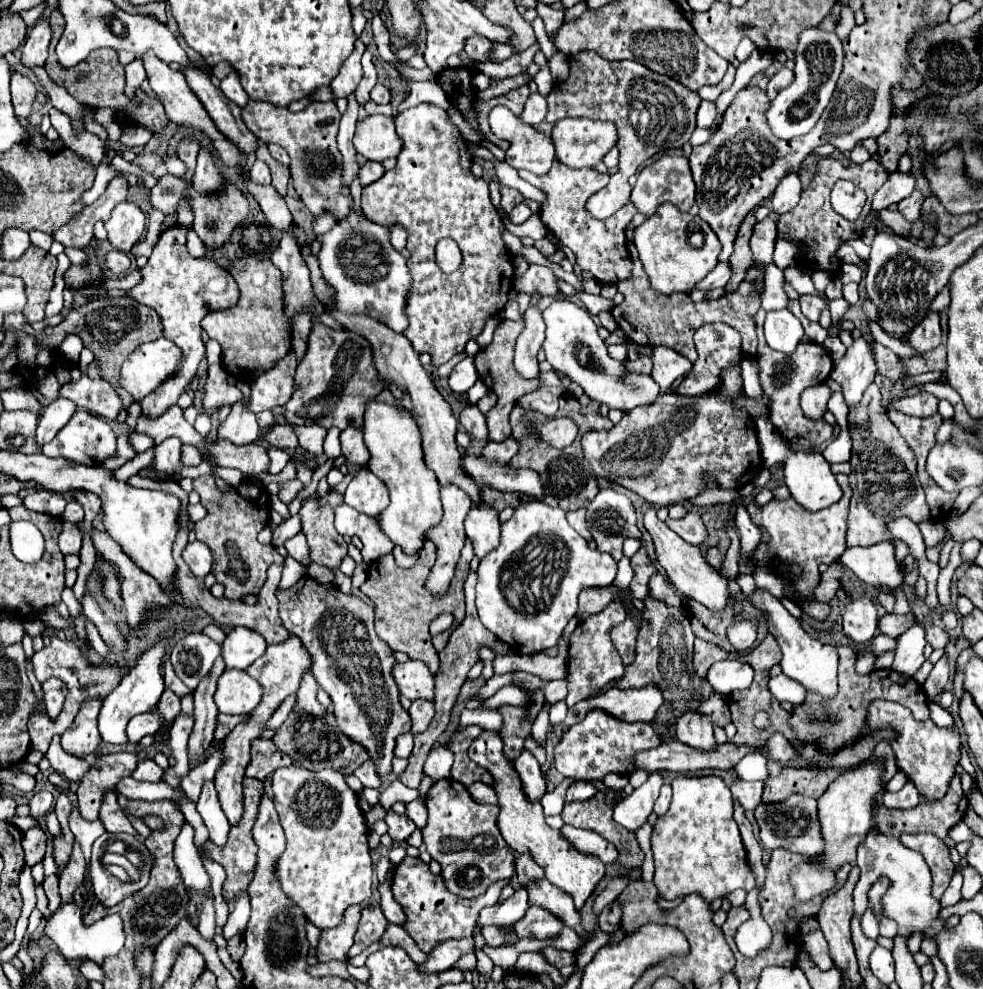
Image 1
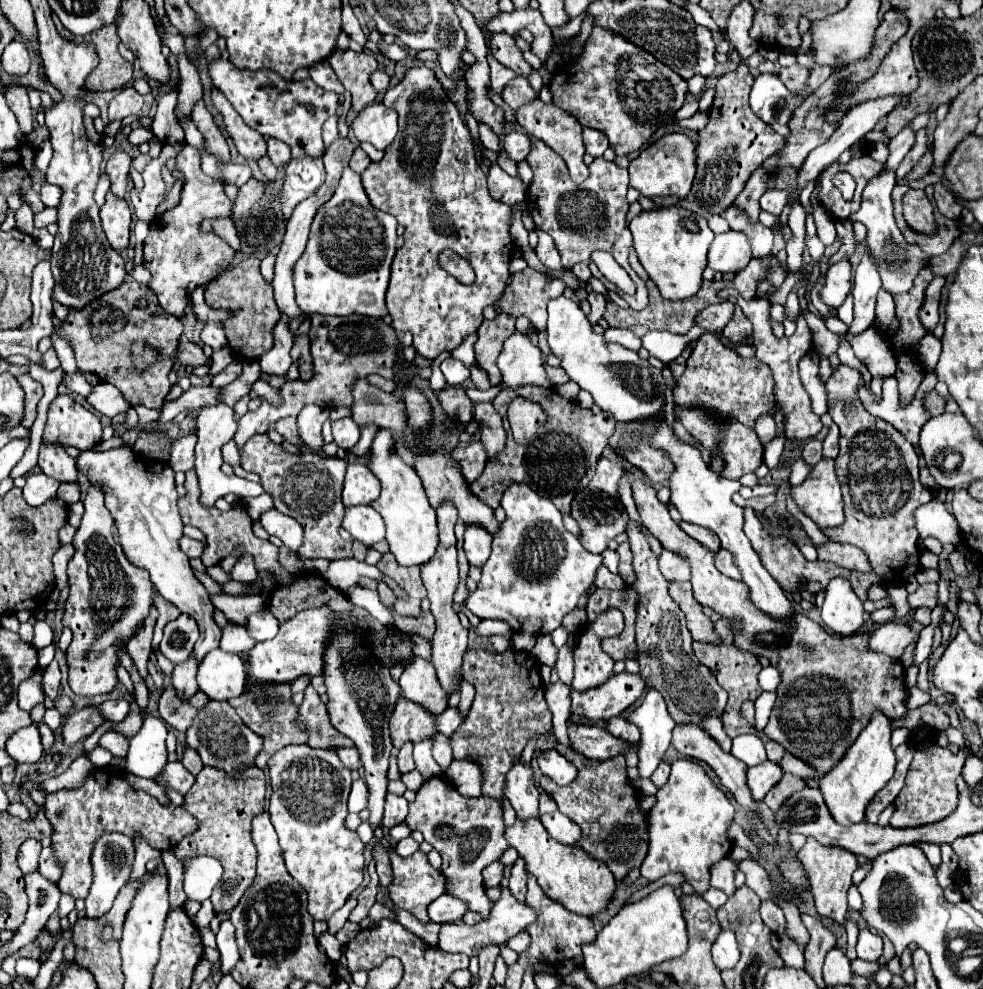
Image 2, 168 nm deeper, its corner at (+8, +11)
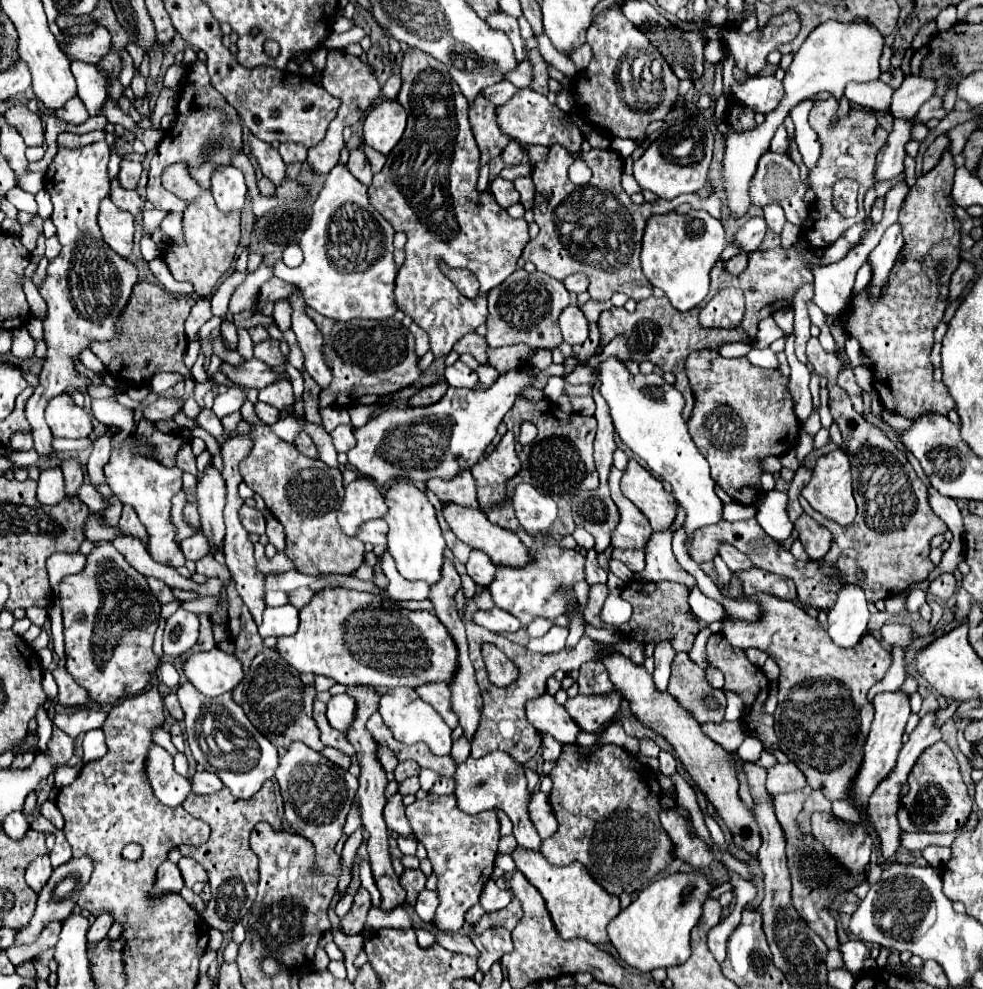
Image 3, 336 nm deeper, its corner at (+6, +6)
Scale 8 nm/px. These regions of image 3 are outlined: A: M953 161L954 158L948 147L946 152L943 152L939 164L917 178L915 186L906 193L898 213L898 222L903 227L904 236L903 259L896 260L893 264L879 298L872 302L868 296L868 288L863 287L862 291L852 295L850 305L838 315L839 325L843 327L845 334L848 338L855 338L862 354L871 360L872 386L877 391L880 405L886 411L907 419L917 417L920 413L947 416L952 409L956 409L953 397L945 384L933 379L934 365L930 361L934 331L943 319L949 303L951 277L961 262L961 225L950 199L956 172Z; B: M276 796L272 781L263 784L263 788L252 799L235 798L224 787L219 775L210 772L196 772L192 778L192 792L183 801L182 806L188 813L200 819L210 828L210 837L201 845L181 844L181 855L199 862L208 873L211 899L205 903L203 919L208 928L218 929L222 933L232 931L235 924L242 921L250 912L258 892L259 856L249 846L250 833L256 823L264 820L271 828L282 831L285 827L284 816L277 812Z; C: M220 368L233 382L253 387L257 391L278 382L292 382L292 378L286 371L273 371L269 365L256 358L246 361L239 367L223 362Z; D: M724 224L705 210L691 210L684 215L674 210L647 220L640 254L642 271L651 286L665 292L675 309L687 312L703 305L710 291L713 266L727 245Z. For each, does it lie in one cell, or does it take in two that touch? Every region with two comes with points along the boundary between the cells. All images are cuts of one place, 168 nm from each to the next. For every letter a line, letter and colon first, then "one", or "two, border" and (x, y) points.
A: one
B: two, border (224, 787), (209, 794), (192, 792)
C: one
D: one

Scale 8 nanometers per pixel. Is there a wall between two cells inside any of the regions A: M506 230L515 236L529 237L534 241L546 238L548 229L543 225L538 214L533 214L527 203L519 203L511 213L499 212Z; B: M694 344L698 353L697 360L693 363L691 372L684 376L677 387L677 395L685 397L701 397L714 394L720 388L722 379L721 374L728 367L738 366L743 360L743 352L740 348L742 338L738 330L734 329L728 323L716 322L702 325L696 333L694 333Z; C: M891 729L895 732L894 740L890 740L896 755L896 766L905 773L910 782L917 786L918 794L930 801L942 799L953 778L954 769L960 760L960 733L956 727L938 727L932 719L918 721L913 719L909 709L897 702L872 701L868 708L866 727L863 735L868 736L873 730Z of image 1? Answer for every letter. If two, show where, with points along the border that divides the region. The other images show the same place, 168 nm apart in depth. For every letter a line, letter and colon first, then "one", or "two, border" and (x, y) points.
A: two, border (533, 214), (518, 224), (515, 224), (508, 217), (509, 215)
B: one
C: one

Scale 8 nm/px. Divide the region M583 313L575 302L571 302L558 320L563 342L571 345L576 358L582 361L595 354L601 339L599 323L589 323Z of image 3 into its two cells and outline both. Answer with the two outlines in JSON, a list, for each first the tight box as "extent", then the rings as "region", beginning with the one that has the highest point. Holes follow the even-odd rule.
[{"extent":[559,302,589,345],"region":[[[571,302],[559,317],[563,342],[568,345],[584,343],[589,335],[589,321],[575,302]]]},{"extent":[572,322,601,361],"region":[[[598,322],[589,323],[590,332],[588,335],[588,339],[586,339],[584,343],[572,346],[572,350],[574,351],[577,359],[584,361],[586,360],[586,358],[591,357],[595,354],[599,341],[601,339],[598,324]]]}]

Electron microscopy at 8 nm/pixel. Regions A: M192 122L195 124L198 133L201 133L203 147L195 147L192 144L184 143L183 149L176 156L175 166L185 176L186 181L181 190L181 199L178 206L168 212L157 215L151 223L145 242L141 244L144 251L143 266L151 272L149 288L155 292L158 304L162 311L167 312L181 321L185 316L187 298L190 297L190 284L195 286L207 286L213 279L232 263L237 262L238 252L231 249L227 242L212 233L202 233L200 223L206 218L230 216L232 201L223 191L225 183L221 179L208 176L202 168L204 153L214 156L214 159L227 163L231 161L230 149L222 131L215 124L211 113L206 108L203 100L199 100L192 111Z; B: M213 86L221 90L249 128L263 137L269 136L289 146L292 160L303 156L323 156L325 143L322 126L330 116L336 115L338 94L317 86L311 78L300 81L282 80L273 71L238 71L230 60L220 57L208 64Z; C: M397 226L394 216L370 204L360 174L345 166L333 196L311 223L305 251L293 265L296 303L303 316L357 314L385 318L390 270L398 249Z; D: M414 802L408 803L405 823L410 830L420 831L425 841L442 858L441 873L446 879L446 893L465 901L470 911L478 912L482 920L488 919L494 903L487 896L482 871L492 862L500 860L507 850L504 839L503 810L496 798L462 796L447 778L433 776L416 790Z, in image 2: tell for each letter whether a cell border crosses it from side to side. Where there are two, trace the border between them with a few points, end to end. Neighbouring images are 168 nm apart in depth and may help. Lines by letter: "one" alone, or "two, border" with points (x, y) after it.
A: one
B: one
C: one
D: one

